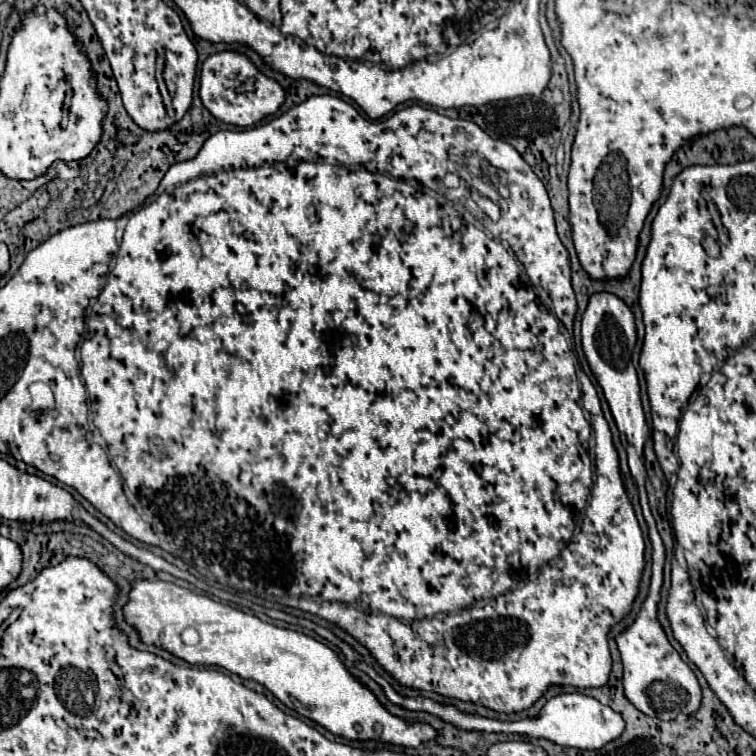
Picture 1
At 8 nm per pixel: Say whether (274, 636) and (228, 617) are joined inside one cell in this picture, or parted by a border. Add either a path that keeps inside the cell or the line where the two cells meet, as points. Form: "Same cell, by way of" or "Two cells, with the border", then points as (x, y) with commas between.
Same cell, by way of (251, 636)

